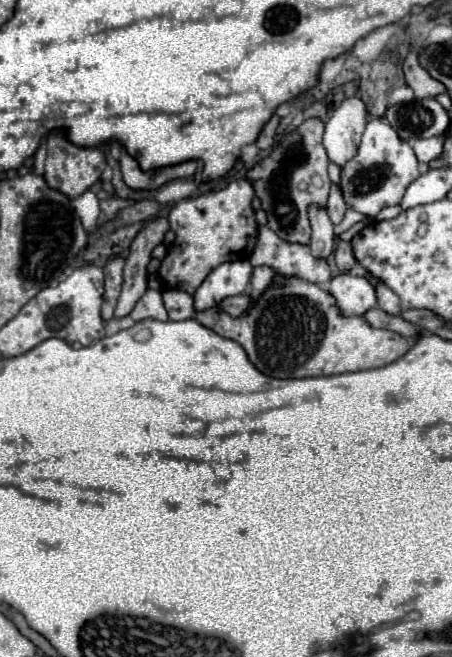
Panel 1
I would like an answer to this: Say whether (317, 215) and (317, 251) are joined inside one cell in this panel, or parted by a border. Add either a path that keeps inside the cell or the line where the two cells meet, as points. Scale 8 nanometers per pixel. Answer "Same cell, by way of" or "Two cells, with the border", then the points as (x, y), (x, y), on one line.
Same cell, by way of (319, 233)

